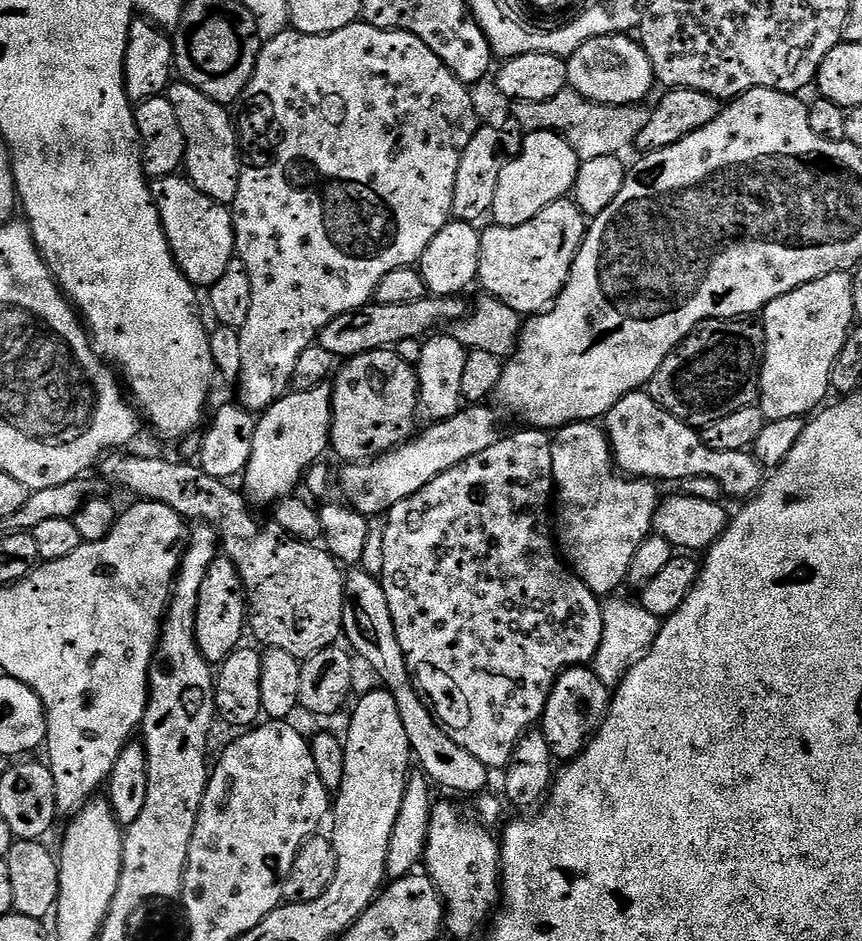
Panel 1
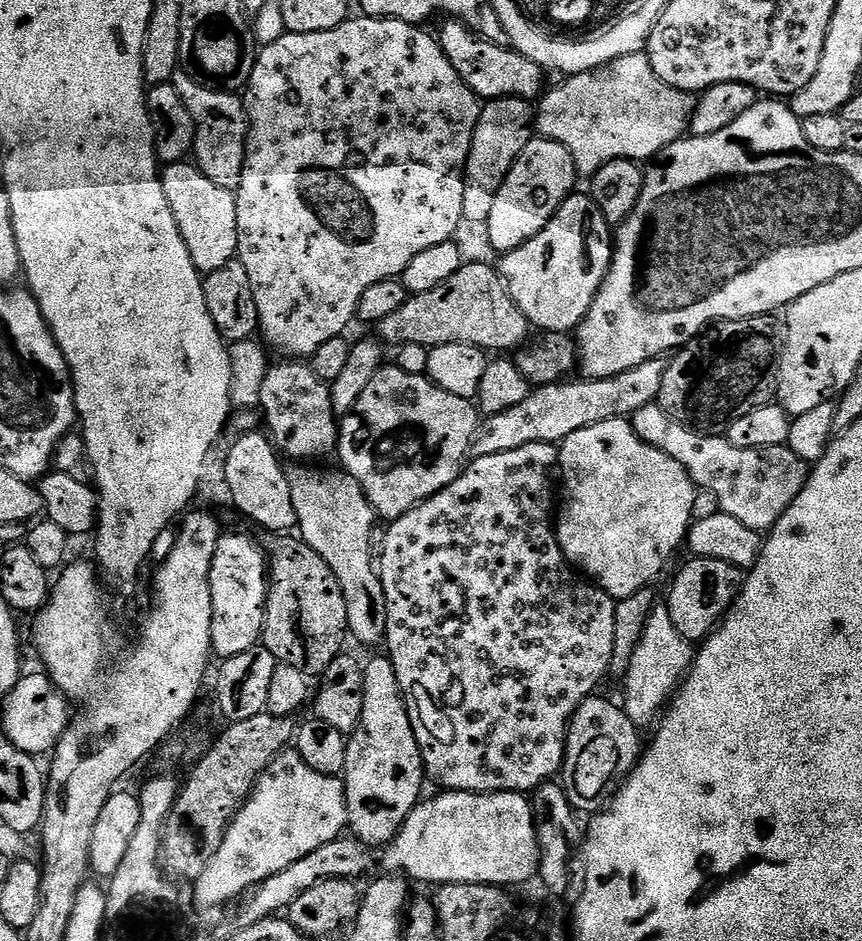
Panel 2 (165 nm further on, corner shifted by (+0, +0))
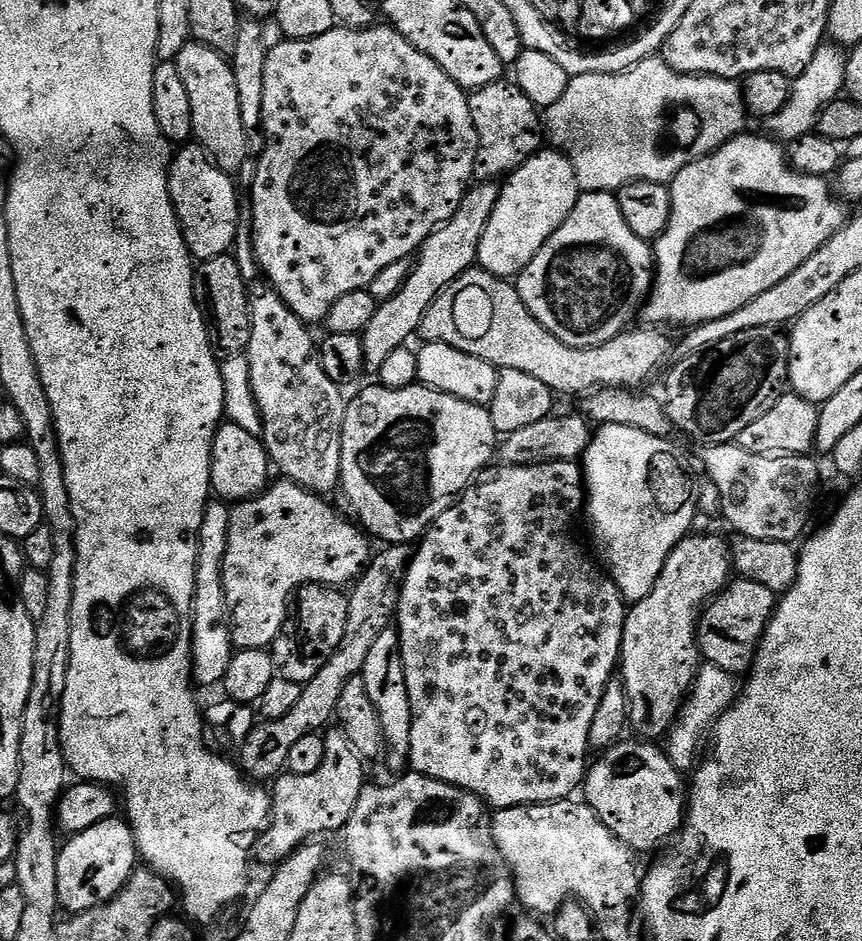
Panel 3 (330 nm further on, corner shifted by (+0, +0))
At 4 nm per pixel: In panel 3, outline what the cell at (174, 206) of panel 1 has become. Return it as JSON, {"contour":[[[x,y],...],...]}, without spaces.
{"contour":[[[189,142],[175,149],[172,165],[168,167],[168,189],[173,206],[176,207],[176,217],[180,219],[180,229],[189,252],[197,261],[203,262],[210,258],[227,256],[233,251],[236,243],[236,231],[242,219],[240,213],[240,196],[236,193],[236,184],[231,175],[212,163],[206,149],[195,142]]]}

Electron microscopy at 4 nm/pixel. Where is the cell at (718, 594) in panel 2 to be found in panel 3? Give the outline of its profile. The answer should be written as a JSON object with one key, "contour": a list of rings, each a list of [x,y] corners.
{"contour":[[[743,578],[733,579],[723,591],[708,601],[704,611],[700,613],[696,640],[700,643],[701,657],[727,672],[747,673],[752,667],[756,647],[760,645],[777,603],[777,593],[766,590],[766,586]]]}

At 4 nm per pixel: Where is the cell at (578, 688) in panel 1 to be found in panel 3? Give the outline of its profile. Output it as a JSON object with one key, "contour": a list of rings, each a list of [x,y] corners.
{"contour":[[[640,738],[621,739],[609,744],[599,753],[600,756],[587,765],[582,785],[583,803],[598,814],[602,826],[614,833],[633,853],[652,852],[659,844],[664,844],[676,831],[686,824],[686,809],[688,807],[688,792],[686,780],[678,769],[670,762],[667,751],[663,747],[655,748],[655,743],[645,742]]]}

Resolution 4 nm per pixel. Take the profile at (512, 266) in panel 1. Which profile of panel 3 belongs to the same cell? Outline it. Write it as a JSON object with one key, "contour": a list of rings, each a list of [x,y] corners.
{"contour":[[[584,192],[574,210],[570,210],[566,222],[554,230],[546,246],[534,254],[530,266],[526,266],[526,270],[515,277],[514,283],[530,314],[538,318],[538,322],[542,322],[542,326],[546,326],[554,338],[575,348],[593,348],[629,331],[633,323],[631,320],[641,311],[641,301],[652,291],[653,279],[653,245],[630,230],[626,218],[622,218],[616,196],[611,192]]]}

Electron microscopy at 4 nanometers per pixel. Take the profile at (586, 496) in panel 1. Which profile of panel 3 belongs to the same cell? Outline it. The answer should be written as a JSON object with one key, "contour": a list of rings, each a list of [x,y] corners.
{"contour":[[[601,424],[595,429],[588,450],[582,457],[582,471],[586,481],[586,516],[592,519],[592,540],[596,543],[595,555],[602,565],[603,571],[612,577],[616,584],[616,589],[620,592],[620,597],[629,605],[642,602],[654,590],[654,582],[658,574],[662,574],[662,566],[666,566],[666,558],[677,548],[680,541],[693,531],[692,523],[696,520],[696,480],[692,477],[692,472],[688,469],[688,460],[684,457],[684,452],[673,441],[666,436],[655,436],[646,430],[638,430],[634,426],[620,426],[618,424]]]}

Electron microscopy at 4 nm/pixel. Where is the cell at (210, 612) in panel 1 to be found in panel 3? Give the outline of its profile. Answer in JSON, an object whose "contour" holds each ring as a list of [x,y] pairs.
{"contour":[[[281,479],[279,483],[265,488],[259,496],[239,501],[230,511],[224,559],[224,597],[228,623],[232,625],[232,642],[237,649],[271,649],[286,622],[296,593],[305,584],[326,584],[330,588],[343,589],[360,579],[370,559],[369,537],[351,519],[343,520],[324,501],[327,499],[323,495],[308,492],[291,480]]]}

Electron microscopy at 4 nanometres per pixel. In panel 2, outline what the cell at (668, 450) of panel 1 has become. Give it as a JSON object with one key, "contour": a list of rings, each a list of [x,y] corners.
{"contour":[[[659,402],[642,406],[631,417],[630,423],[646,443],[655,444],[663,452],[679,460],[682,467],[688,469],[688,473],[701,489],[709,488],[716,495],[717,502],[720,503],[717,504],[719,511],[738,518],[740,522],[746,522],[750,530],[761,534],[767,533],[778,522],[778,518],[786,514],[790,502],[798,498],[798,494],[804,488],[804,483],[810,475],[809,465],[786,446],[770,446],[762,449],[734,446],[734,442],[730,442],[727,435],[709,434],[707,431],[697,430],[693,425],[667,412]]]}

